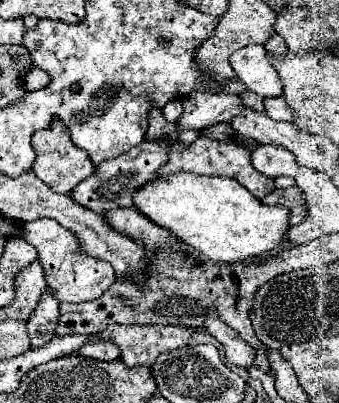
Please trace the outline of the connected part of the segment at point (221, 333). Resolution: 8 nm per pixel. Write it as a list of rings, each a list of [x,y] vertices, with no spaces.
[[[213,314],[213,316],[207,316],[205,328],[207,328],[207,332],[209,332],[211,336],[215,336],[215,338],[223,344],[225,362],[227,362],[229,366],[239,366],[239,368],[243,368],[243,370],[255,366],[257,350],[251,348],[233,328],[225,326],[215,314]]]

